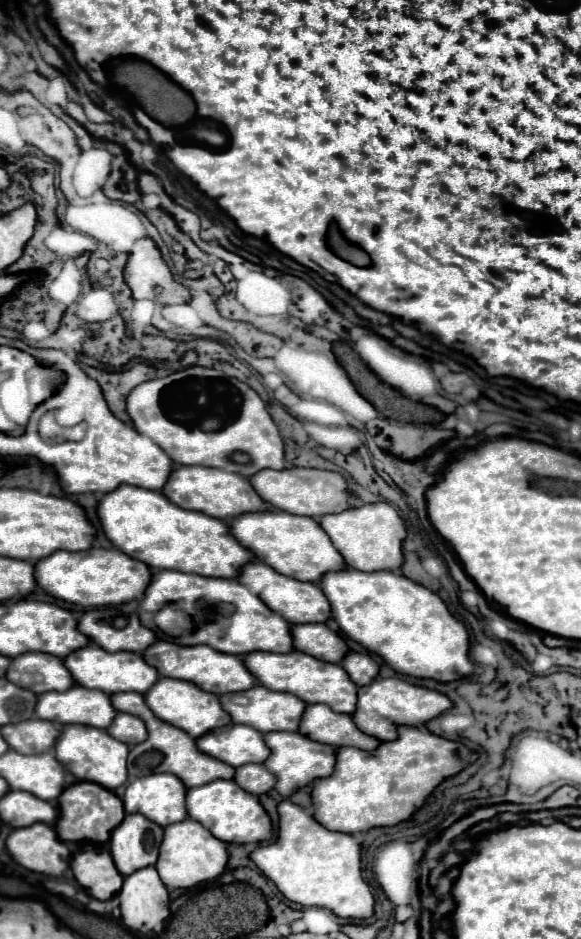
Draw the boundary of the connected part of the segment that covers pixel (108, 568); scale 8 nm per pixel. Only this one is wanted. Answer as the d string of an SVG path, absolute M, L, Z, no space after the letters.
M87 549L81 553L55 551L35 563L35 583L43 591L81 607L103 607L137 601L145 593L149 579L151 571L145 567L145 563L137 563L137 559L129 559L129 555L117 549Z

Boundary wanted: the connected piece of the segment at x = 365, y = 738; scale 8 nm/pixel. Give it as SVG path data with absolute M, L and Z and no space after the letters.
M321 703L305 707L299 723L299 733L333 747L351 745L363 751L373 751L379 745L379 739L373 739L355 727L351 715L335 713Z

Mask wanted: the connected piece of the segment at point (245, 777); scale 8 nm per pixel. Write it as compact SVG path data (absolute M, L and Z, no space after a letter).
M255 763L237 767L233 781L251 795L263 795L275 787L273 775L269 775L269 771L265 771L263 765L255 765Z

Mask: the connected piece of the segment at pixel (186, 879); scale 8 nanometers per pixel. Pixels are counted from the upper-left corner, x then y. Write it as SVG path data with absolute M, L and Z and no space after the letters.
M183 819L171 823L163 831L163 841L159 845L159 859L155 869L169 889L187 889L203 881L211 881L221 875L227 867L227 845L213 837L201 823L193 819Z

